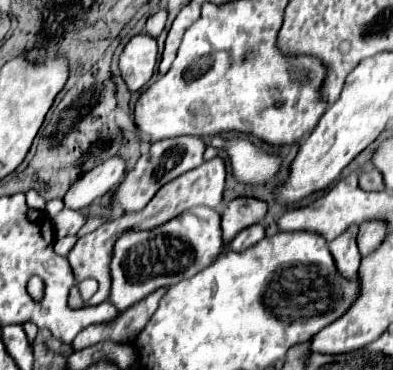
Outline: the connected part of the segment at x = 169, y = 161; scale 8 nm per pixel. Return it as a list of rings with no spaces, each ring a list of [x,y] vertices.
[[[175,137],[175,139],[161,139],[155,141],[149,149],[147,155],[141,155],[141,159],[137,161],[137,165],[125,175],[125,179],[115,187],[113,195],[111,195],[111,203],[113,205],[121,205],[123,213],[135,213],[141,211],[151,197],[171,179],[183,175],[185,171],[191,171],[193,167],[199,167],[203,163],[203,151],[205,151],[205,143],[201,141],[201,137]]]

